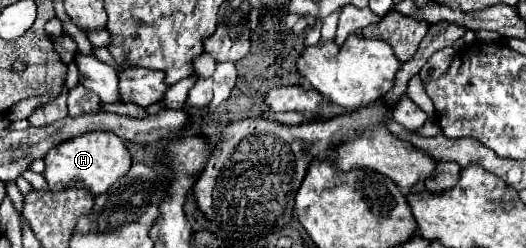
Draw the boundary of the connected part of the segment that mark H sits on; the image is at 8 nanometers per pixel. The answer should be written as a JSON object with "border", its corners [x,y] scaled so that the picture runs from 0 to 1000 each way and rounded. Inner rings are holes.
{"border":[[[167,528],[160,544],[137,552],[91,609],[84,633],[87,681],[84,681],[84,722],[91,730],[91,754],[99,770],[118,770],[125,754],[167,754],[179,786],[190,786],[205,770],[205,754],[236,714],[251,665],[251,633],[243,601],[236,593],[236,569],[209,536],[209,528]]]}

